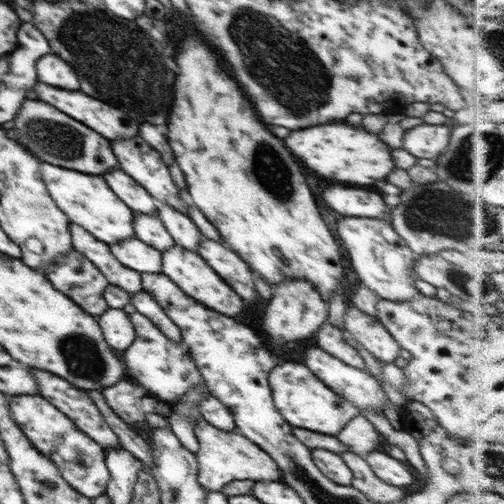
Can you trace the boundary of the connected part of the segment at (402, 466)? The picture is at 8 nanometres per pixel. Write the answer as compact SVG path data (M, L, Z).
M374 451L363 460L370 465L380 480L391 486L408 486L414 480L406 462L400 462L386 453Z

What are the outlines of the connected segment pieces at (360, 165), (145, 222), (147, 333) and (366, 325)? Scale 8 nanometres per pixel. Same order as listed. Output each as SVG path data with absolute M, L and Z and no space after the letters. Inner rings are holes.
M326 124L326 126L296 130L290 132L290 136L284 142L288 150L294 156L298 156L310 170L338 182L370 186L384 180L394 168L390 148L378 136L344 124Z
M134 212L133 229L135 237L163 253L175 243L174 239L156 214L154 216L150 215L148 213Z
M138 311L132 312L129 317L136 338L126 350L120 353L120 359L125 364L127 376L131 381L141 384L160 400L170 403L181 397L187 390L204 383L202 375L184 343L174 342L166 338L149 318Z
M348 304L344 323L349 340L362 344L382 364L393 363L399 356L400 345L377 317Z

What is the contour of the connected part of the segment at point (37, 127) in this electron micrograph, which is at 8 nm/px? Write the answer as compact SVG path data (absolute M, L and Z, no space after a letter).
M26 98L12 122L18 135L17 141L41 161L100 176L119 168L118 159L111 149L111 141L43 100Z

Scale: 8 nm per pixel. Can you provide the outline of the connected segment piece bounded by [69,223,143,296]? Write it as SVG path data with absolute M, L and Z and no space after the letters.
M69 223L73 250L88 257L88 260L106 277L110 285L122 288L131 296L143 290L141 273L123 264L111 253L105 242L92 236L87 230Z

